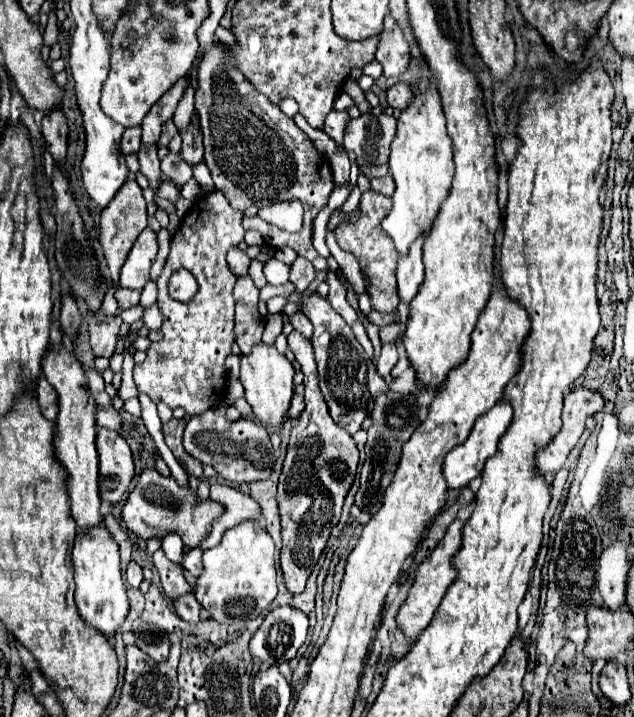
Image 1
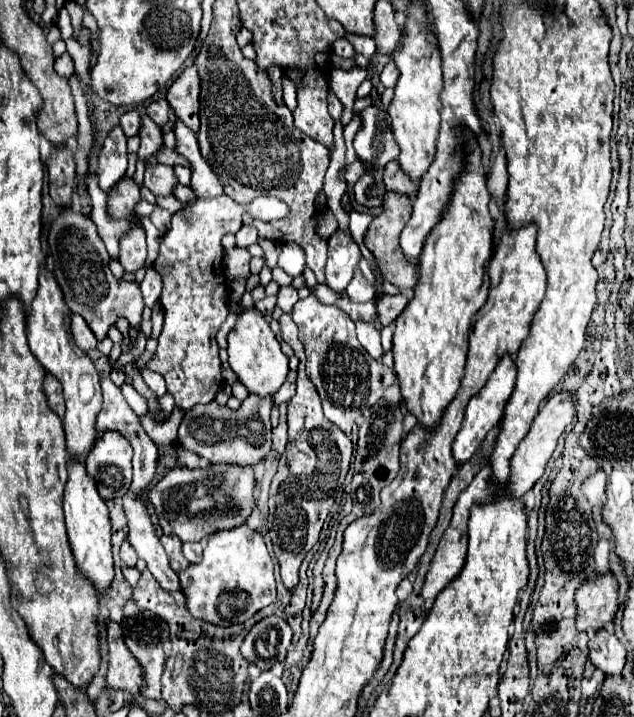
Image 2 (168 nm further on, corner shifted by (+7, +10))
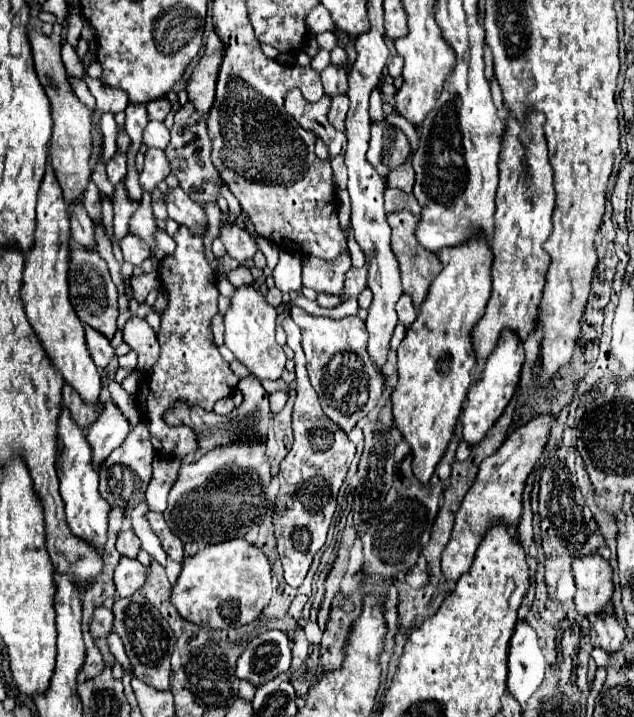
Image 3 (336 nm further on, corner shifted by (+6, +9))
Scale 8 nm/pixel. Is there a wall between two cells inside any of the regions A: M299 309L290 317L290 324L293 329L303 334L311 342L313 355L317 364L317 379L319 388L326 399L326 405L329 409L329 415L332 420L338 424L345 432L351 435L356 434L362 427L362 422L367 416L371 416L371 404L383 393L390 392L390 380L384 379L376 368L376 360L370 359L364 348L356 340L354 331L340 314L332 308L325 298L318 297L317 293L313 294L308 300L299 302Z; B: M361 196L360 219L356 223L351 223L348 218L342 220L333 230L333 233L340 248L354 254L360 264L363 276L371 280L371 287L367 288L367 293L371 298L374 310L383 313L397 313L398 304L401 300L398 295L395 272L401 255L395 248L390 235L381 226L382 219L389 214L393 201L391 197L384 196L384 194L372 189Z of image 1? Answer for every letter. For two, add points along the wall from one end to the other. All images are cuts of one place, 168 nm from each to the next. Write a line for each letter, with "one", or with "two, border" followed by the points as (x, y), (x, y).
A: two, border (299, 308), (312, 326), (310, 339)
B: one

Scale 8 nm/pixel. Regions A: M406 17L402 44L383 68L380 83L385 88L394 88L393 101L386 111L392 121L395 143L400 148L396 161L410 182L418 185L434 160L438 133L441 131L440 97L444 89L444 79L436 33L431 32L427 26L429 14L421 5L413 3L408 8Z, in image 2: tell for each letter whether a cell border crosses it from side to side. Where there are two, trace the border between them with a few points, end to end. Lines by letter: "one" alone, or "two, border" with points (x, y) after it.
A: two, border (393, 58), (399, 73), (394, 87)

